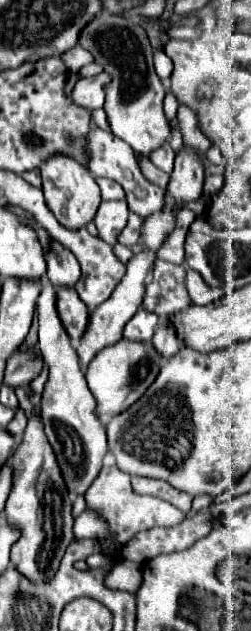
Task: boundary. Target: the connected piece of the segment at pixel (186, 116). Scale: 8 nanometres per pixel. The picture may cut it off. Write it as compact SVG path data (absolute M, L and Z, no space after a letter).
M179 104L177 118L179 118L179 124L181 124L183 142L187 146L193 146L193 148L197 148L197 150L201 150L205 154L209 150L207 148L207 136L203 136L195 112L191 112L191 108L185 108L185 104Z

